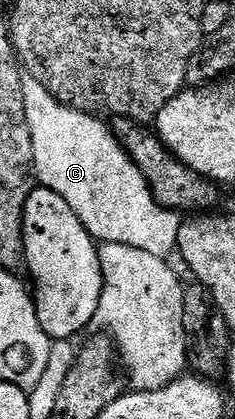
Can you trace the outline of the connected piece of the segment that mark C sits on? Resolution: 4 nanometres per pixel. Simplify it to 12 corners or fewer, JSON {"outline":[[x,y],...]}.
{"outline":[[22,75],[37,181],[100,244],[177,251],[156,201],[91,112]]}

